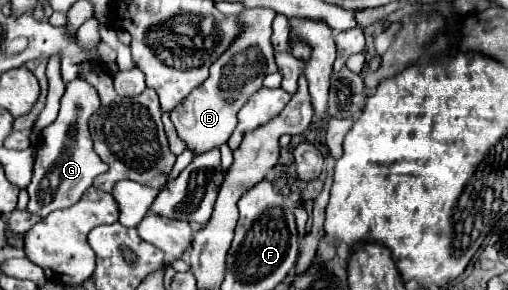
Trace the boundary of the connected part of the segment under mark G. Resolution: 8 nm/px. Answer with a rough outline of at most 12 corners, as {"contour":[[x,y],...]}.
{"contour":[[66,85],[40,133],[28,211],[80,201],[108,165],[92,149],[94,87]]}

